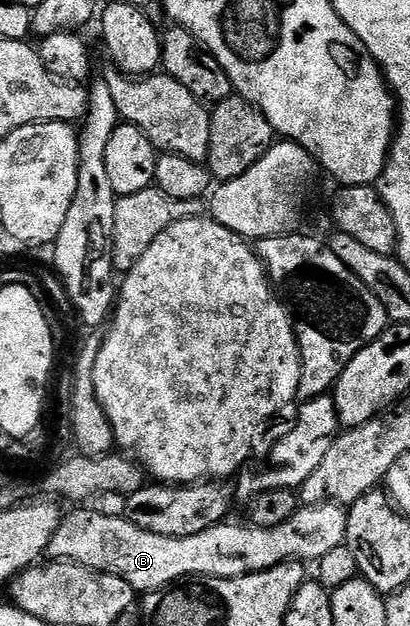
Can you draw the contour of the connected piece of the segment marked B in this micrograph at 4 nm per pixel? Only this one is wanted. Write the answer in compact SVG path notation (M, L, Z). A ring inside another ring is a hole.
M329 502L308 504L299 507L298 512L292 514L286 522L280 522L280 526L255 528L245 523L242 525L223 522L200 534L192 534L188 538L164 538L164 534L148 534L148 530L140 530L140 526L132 526L132 522L128 522L125 516L104 518L104 514L83 510L83 512L74 512L71 516L69 513L63 519L56 534L52 534L49 555L58 562L82 564L97 572L124 578L124 582L128 582L128 586L132 586L135 593L145 594L159 592L160 589L169 588L171 584L177 584L191 576L236 578L291 562L307 562L306 560L317 562L320 558L324 558L324 554L345 545L346 514L347 509L341 504Z

